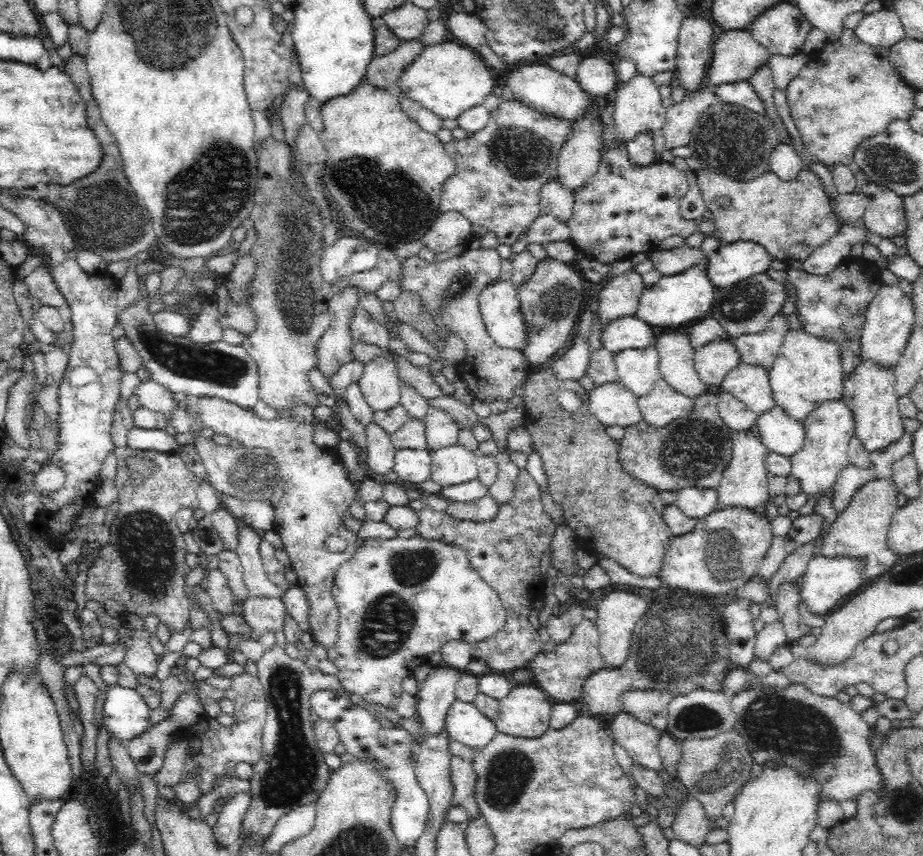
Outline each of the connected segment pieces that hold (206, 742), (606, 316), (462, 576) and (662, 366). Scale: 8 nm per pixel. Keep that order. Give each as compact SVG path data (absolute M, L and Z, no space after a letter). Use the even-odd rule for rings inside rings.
M253 673L234 674L232 677L234 692L242 694L236 699L231 726L223 726L220 720L201 712L191 725L184 725L175 730L173 737L166 742L167 750L178 744L185 744L184 766L181 770L180 784L192 782L196 786L199 797L212 794L226 780L240 780L236 773L238 762L256 764L261 759L263 747L262 735L267 716L267 700L263 693L259 678Z
M634 270L602 283L597 312L598 324L602 326L602 330L614 320L636 315L644 290L641 275Z
M417 535L410 539L396 537L394 540L368 537L364 539L364 542L364 545L357 548L356 554L348 562L344 562L338 567L333 578L331 588L340 614L340 642L338 642L336 648L326 650L327 658L339 669L337 677L344 689L359 694L371 705L380 703L386 707L395 708L400 700L400 694L403 692L401 687L403 678L412 676L418 666L427 664L428 658L432 654L436 654L436 652L439 653L445 644L450 642L465 642L472 645L476 642L482 642L482 640L486 640L490 636L494 636L507 623L507 610L500 600L498 591L472 567L472 563L470 563L470 559L464 552L464 549L452 546L451 544L444 544L438 540L422 540Z
M666 333L658 338L656 355L661 380L684 399L696 399L707 392L694 369L694 351L687 334Z

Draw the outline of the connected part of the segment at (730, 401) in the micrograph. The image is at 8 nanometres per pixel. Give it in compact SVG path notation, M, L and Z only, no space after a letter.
M722 393L718 395L718 415L722 422L733 432L744 432L756 424L759 418L752 410L736 398Z

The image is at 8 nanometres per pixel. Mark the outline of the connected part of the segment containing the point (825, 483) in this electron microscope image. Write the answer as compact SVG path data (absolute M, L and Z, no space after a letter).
M840 400L822 404L801 421L805 430L802 448L790 459L792 476L798 482L799 492L806 498L814 498L834 487L838 476L849 466L847 448L854 436L854 423L850 411Z

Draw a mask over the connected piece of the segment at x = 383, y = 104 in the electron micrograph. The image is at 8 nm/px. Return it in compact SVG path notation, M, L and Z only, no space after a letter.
M364 80L348 96L324 104L320 112L325 126L320 140L327 150L324 184L346 224L386 248L418 241L441 215L441 188L447 178L456 174L456 163L448 156L444 143L403 111L394 91L378 90Z

